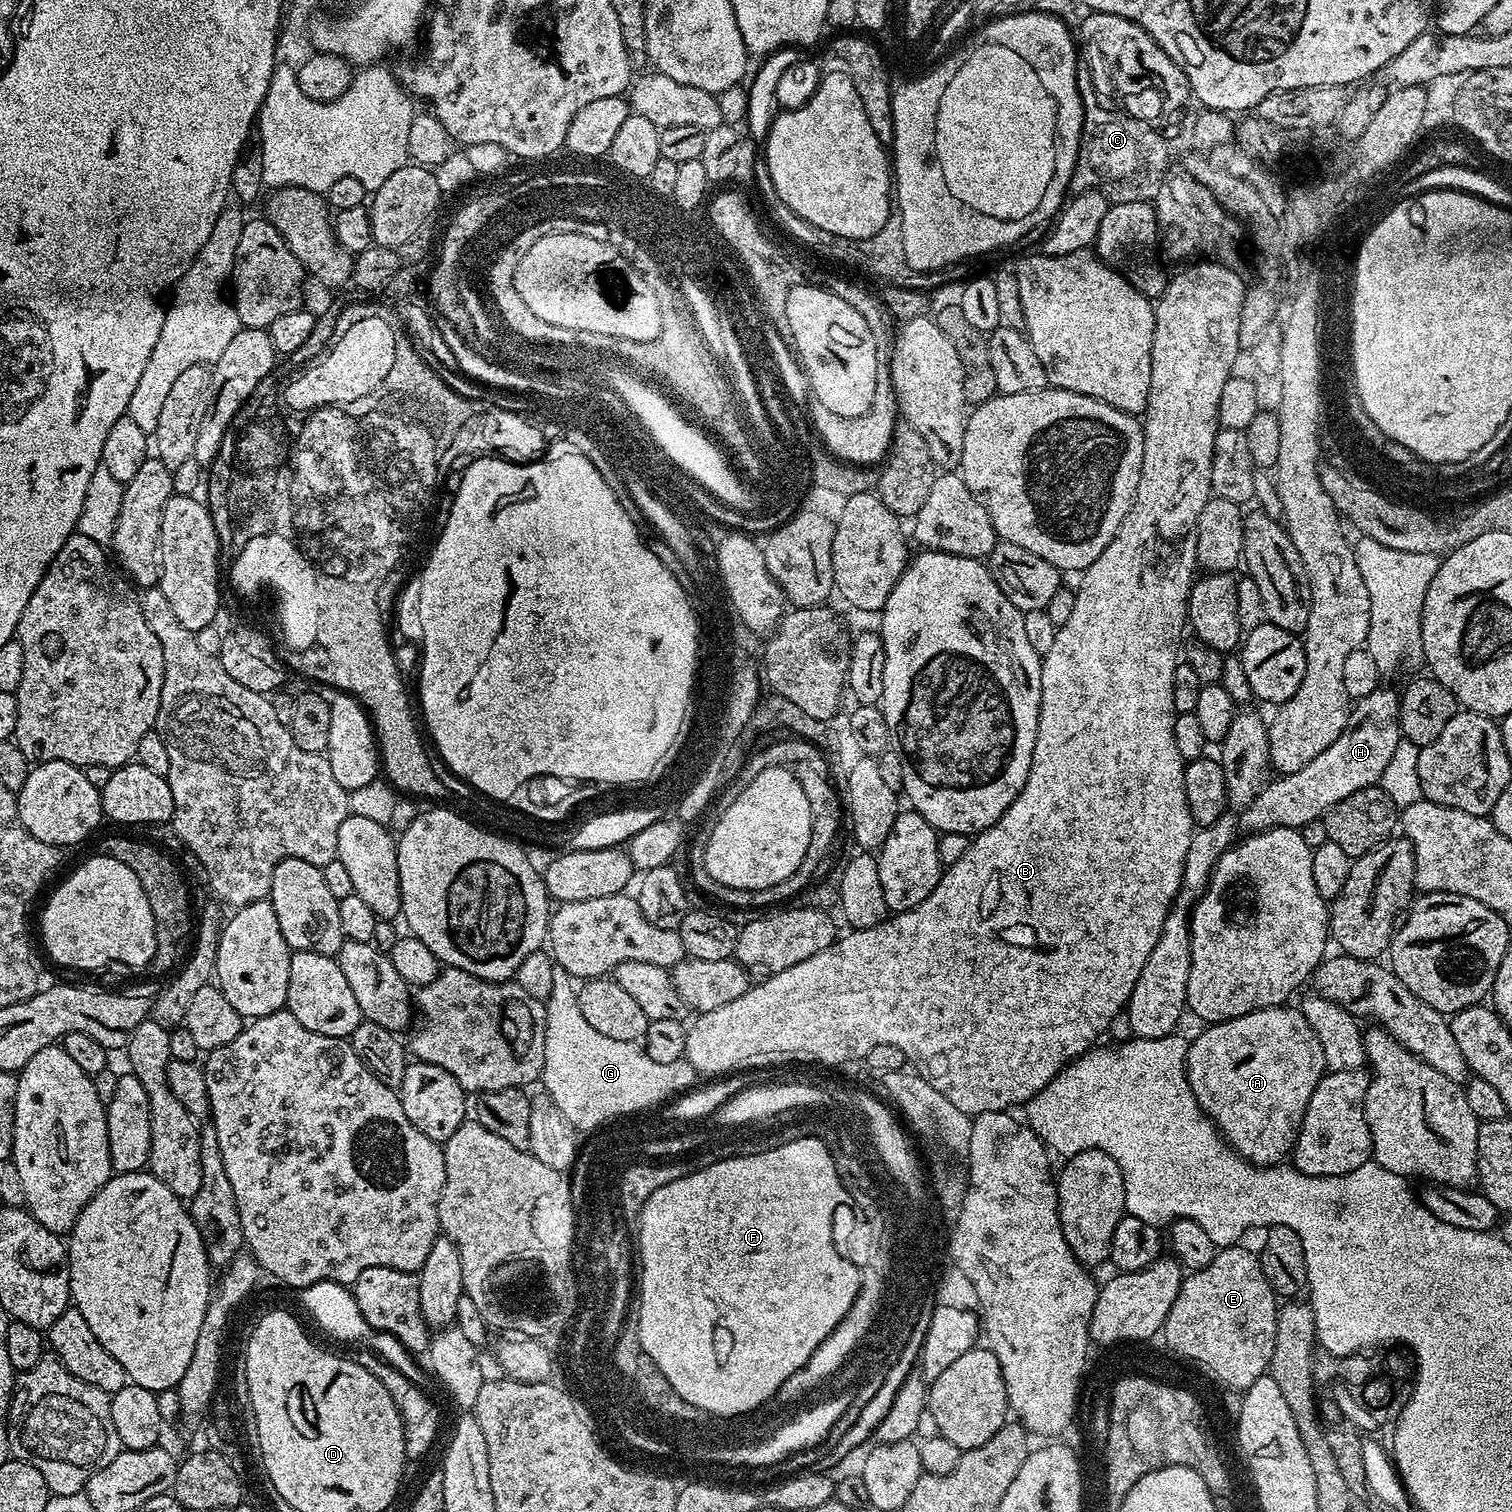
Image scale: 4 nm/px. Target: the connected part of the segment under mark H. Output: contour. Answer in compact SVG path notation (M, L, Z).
M1379 686L1372 694L1355 701L1352 713L1348 716L1346 730L1334 738L1331 746L1326 746L1314 762L1302 766L1302 770L1294 770L1277 775L1277 780L1269 779L1260 789L1259 794L1239 813L1239 831L1244 834L1265 832L1268 828L1304 828L1310 822L1321 819L1342 798L1350 798L1354 790L1362 790L1379 785L1382 770L1386 770L1390 758L1394 758L1394 750L1401 742L1400 734L1400 692L1397 689Z

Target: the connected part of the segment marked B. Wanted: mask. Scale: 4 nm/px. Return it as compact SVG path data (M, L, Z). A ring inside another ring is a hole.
M1212 258L1200 261L1201 264L1189 263L1184 266L1189 268L1182 269L1176 277L1173 275L1164 287L1164 293L1154 304L1154 346L1150 362L1148 407L1142 413L1144 453L1138 490L1134 494L1130 514L1122 518L1122 526L1118 526L1118 534L1114 534L1110 546L1106 546L1106 550L1102 550L1102 554L1098 554L1098 558L1094 558L1094 562L1090 562L1090 566L1085 568L1079 577L1080 588L1075 589L1074 611L1064 624L1057 627L1054 643L1041 659L1042 702L1038 734L1034 742L1034 758L1030 774L1026 778L1026 786L1022 786L1018 798L1014 798L1006 814L1002 814L1002 818L998 818L994 826L977 834L958 862L947 865L941 871L938 886L934 886L932 893L922 902L918 902L918 906L889 915L888 919L878 926L845 931L845 936L843 933L829 948L814 954L814 958L806 958L806 962L798 962L798 966L771 973L767 980L753 983L748 992L742 994L742 998L734 998L734 1002L726 1002L726 1006L718 1010L699 1013L695 1017L696 1021L688 1028L684 1051L693 1069L696 1067L698 1071L705 1072L708 1078L724 1078L729 1074L764 1070L769 1067L764 1060L764 1052L782 1050L784 1034L808 1034L810 1040L818 1040L818 1048L822 1048L820 1040L824 1036L846 1034L846 1028L870 1028L852 1034L862 1038L860 1044L858 1040L852 1042L852 1048L856 1052L858 1046L862 1046L867 1052L874 1050L874 1046L898 1046L905 1061L918 1075L934 1086L939 1094L945 1095L958 1110L975 1118L983 1112L1008 1112L1015 1104L1027 1104L1028 1100L1037 1096L1067 1064L1093 1047L1099 1041L1096 1039L1111 1026L1112 1019L1119 1012L1121 1015L1125 1011L1130 994L1138 982L1138 974L1142 974L1142 966L1146 966L1146 958L1150 958L1162 934L1166 914L1172 909L1172 903L1180 893L1183 862L1194 833L1194 821L1184 785L1186 762L1182 754L1178 754L1178 742L1174 742L1174 722L1178 715L1174 706L1174 670L1186 636L1188 595L1194 583L1192 571L1197 571L1198 568L1198 518L1202 514L1202 506L1206 506L1212 496L1210 470L1214 460L1214 438L1221 429L1219 399L1222 397L1223 386L1233 375L1232 367L1236 364L1236 355L1240 356L1242 352L1238 342L1238 330L1246 289L1243 275L1228 270Z

